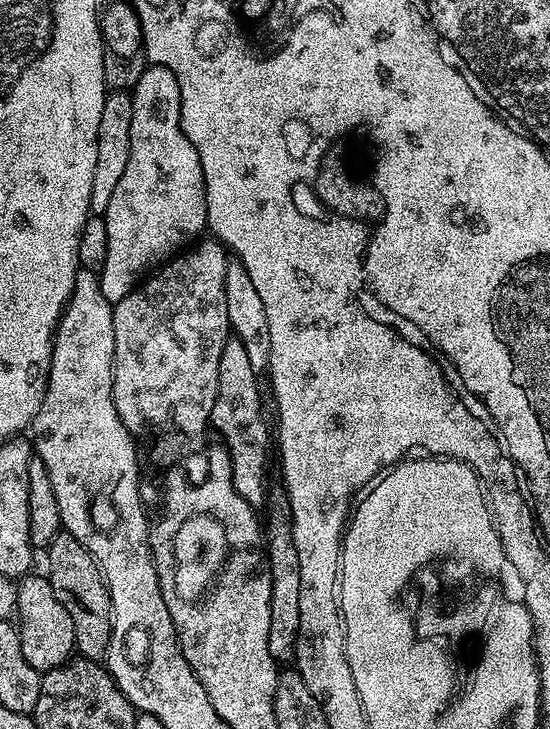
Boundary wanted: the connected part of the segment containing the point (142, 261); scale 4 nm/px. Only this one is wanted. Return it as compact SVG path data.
M148 64L144 69L142 78L130 90L132 98L132 125L130 126L130 158L126 161L126 170L122 174L122 179L118 181L118 186L114 190L114 195L110 198L110 206L102 213L106 222L106 266L102 266L100 271L100 285L102 294L106 294L108 301L114 306L126 294L130 294L153 270L161 267L165 262L172 259L181 250L187 249L201 235L200 231L208 228L208 207L206 206L206 190L204 189L204 175L202 174L202 162L198 158L198 150L186 138L186 134L180 125L180 87L178 78L170 70L160 67L159 64Z

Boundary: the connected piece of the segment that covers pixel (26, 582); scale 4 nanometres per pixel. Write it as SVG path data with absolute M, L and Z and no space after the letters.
M29 574L17 583L18 602L15 619L18 621L22 655L26 657L26 662L30 662L30 666L34 666L36 672L43 674L73 659L76 652L76 639L74 622L70 622L70 614L66 614L66 606L58 602L47 575L36 575Z

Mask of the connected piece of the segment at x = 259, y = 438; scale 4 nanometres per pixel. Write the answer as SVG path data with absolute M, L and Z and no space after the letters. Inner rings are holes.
M230 338L218 362L218 398L214 398L211 427L221 436L223 447L228 449L232 463L234 490L253 506L265 503L268 481L268 420L264 417L264 404L260 401L258 373L250 366L246 346Z

